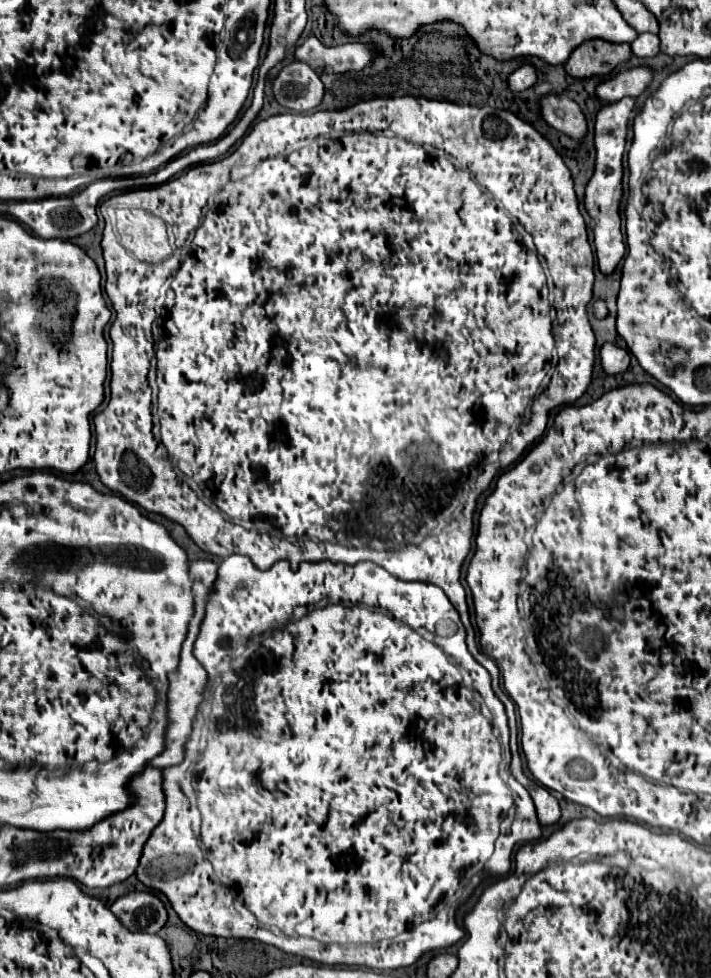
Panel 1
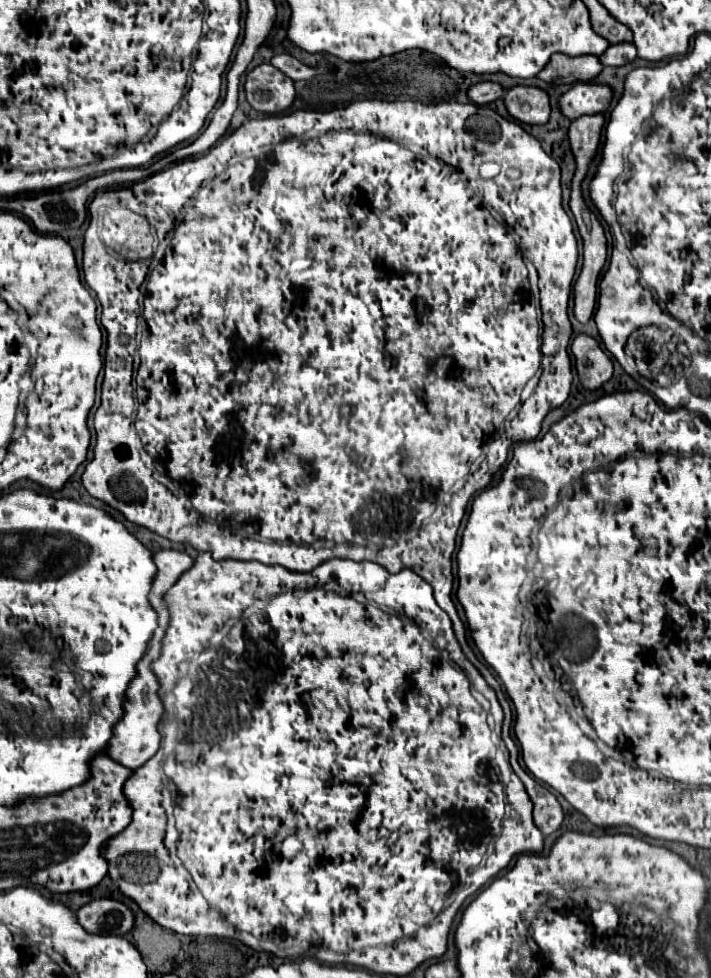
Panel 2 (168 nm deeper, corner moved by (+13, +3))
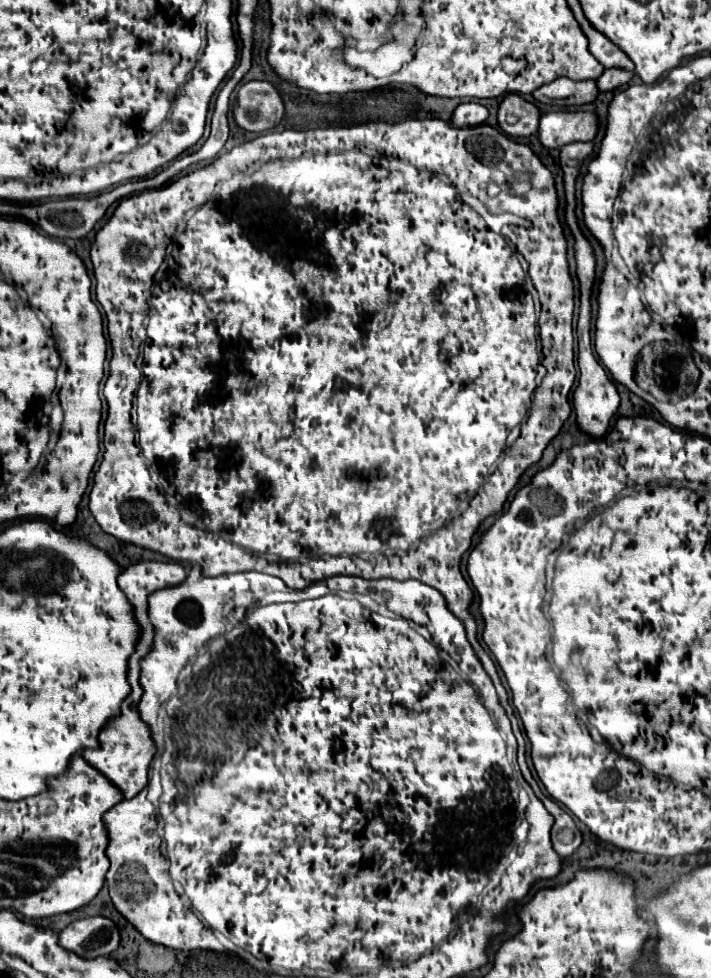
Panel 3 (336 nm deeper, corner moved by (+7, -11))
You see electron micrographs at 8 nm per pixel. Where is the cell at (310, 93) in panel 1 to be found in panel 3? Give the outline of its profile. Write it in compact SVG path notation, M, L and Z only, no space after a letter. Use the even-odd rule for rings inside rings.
M266 80L246 82L238 90L234 118L240 128L250 132L266 132L284 118L284 102L274 84Z

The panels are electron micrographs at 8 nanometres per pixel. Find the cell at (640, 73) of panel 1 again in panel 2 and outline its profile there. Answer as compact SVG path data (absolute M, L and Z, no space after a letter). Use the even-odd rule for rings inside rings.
M574 84L570 90L560 94L558 98L558 108L560 112L576 120L580 116L592 116L606 112L612 102L612 90L604 84Z

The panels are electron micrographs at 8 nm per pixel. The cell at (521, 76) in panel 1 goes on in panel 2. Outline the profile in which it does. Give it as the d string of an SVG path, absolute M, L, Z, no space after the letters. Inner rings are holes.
M478 82L478 84L474 84L472 88L468 88L466 94L468 94L470 102L474 100L474 104L482 106L482 104L490 104L490 102L502 98L504 90L502 90L502 86L496 84L496 82Z

